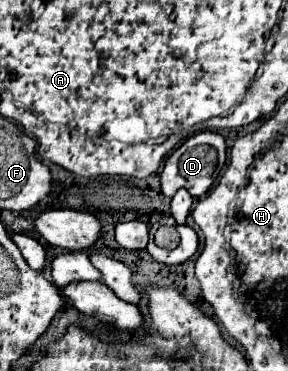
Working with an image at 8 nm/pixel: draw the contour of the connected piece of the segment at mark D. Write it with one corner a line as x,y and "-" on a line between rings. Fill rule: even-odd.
201,131
189,137
177,151
173,151
161,175
161,189
167,197
173,197
177,189
187,189
193,197
201,197
213,185
213,171
217,167
217,153
225,153
225,139
215,131

